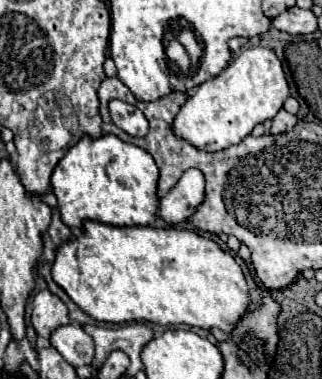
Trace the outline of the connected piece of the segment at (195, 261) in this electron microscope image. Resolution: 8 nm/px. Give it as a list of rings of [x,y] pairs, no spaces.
[[[85,221],[83,235],[59,247],[53,281],[95,321],[191,325],[231,333],[251,307],[249,285],[229,251],[179,227],[113,227]]]

